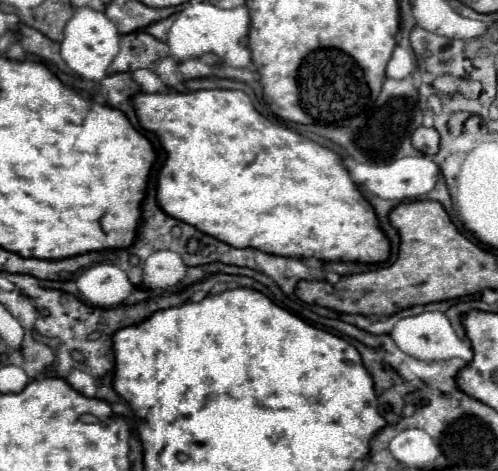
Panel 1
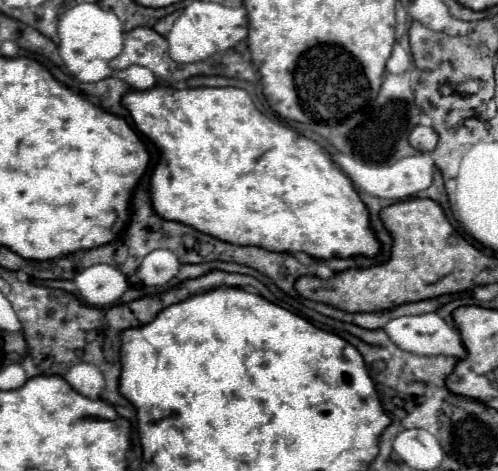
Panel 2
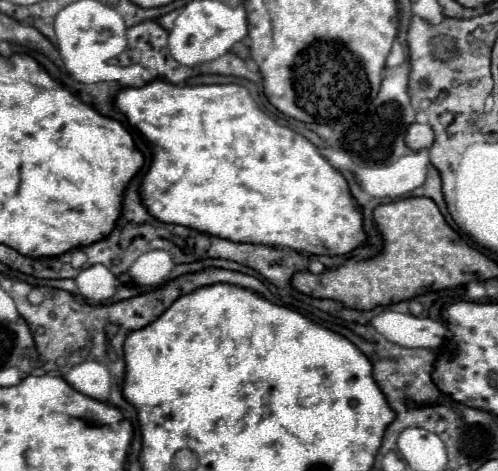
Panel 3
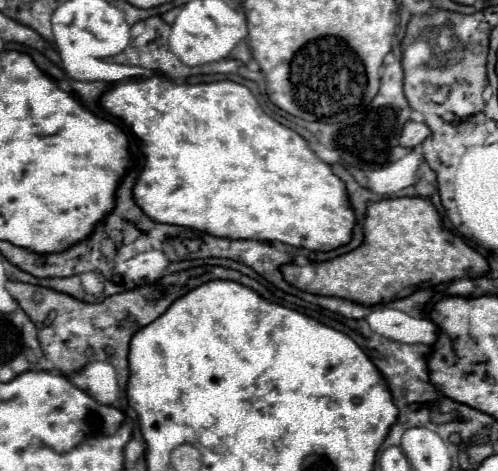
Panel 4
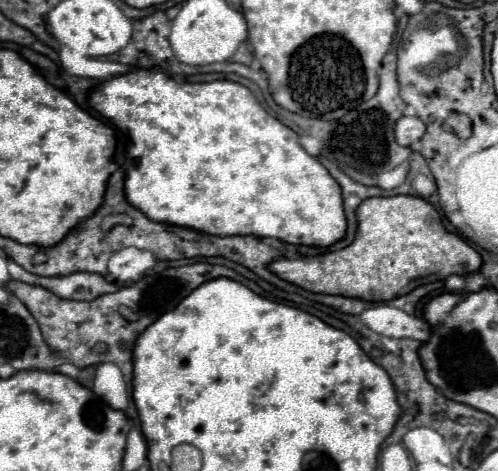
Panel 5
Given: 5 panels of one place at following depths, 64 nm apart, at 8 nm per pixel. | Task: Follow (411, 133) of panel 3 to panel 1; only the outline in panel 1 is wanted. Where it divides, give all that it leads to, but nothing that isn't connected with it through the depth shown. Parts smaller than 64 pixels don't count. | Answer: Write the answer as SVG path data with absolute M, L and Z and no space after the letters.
M420 126L416 128L416 132L412 134L412 146L428 156L434 156L438 152L438 144L440 144L440 134L434 128L426 128Z

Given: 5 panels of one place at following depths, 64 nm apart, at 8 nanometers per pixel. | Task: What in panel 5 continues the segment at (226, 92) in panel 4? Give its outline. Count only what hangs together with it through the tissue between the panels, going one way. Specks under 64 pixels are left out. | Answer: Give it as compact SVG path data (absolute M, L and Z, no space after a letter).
M138 68L100 82L88 92L88 102L124 132L126 158L130 160L124 194L150 220L216 236L272 236L290 244L322 248L344 238L346 216L340 186L300 146L296 132L270 116L246 86L228 80L180 84L160 72L160 68Z

